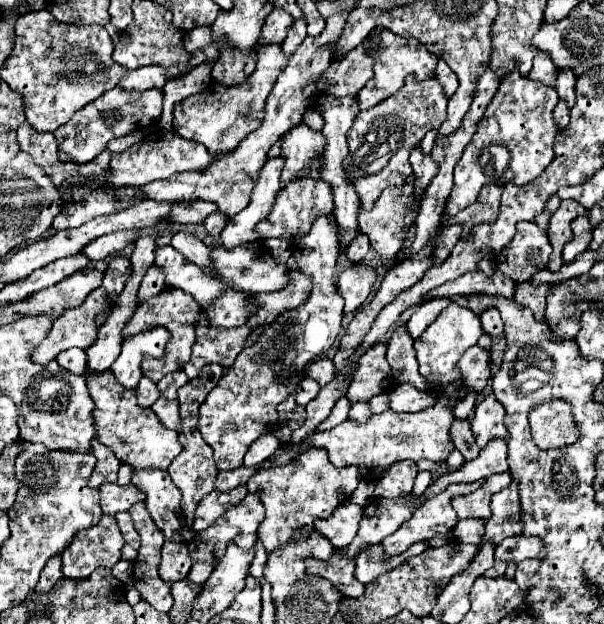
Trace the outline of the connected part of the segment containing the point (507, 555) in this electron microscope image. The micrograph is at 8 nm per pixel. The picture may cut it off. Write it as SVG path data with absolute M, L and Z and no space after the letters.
M513 535L507 537L497 545L495 559L505 563L519 563L525 559L537 559L545 557L545 545L539 537L525 537L525 535Z

